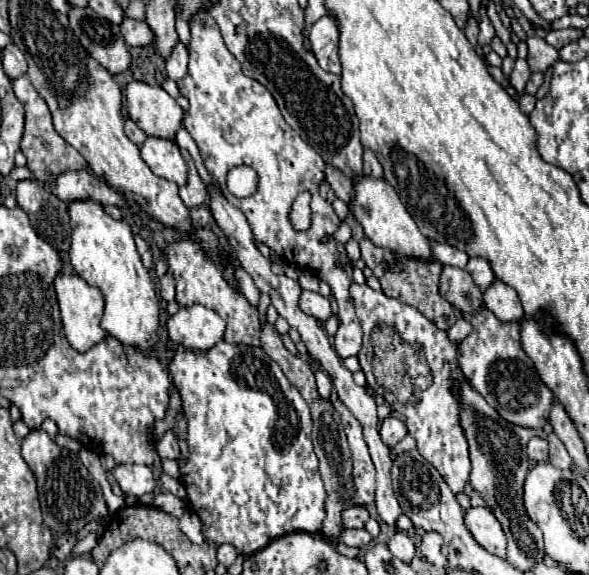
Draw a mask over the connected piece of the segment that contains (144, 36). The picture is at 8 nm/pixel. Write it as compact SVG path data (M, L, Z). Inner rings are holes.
M125 17L121 23L121 29L129 47L145 47L155 41L155 35L145 21L135 21L135 19Z

